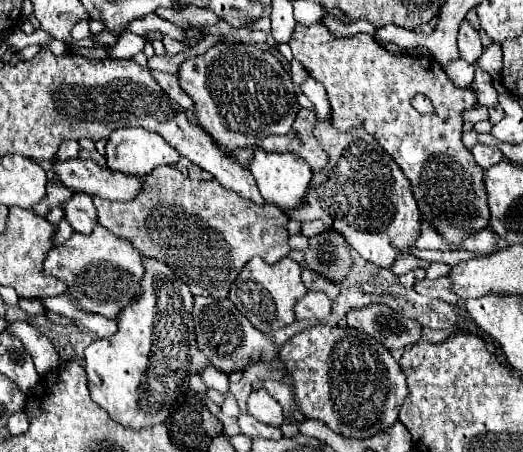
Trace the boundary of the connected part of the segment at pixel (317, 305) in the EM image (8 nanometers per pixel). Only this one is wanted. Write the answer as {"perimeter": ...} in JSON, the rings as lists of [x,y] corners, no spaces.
{"perimeter":[[[309,291],[303,299],[295,303],[295,317],[297,319],[323,319],[331,313],[333,301],[327,299],[325,293]]]}

